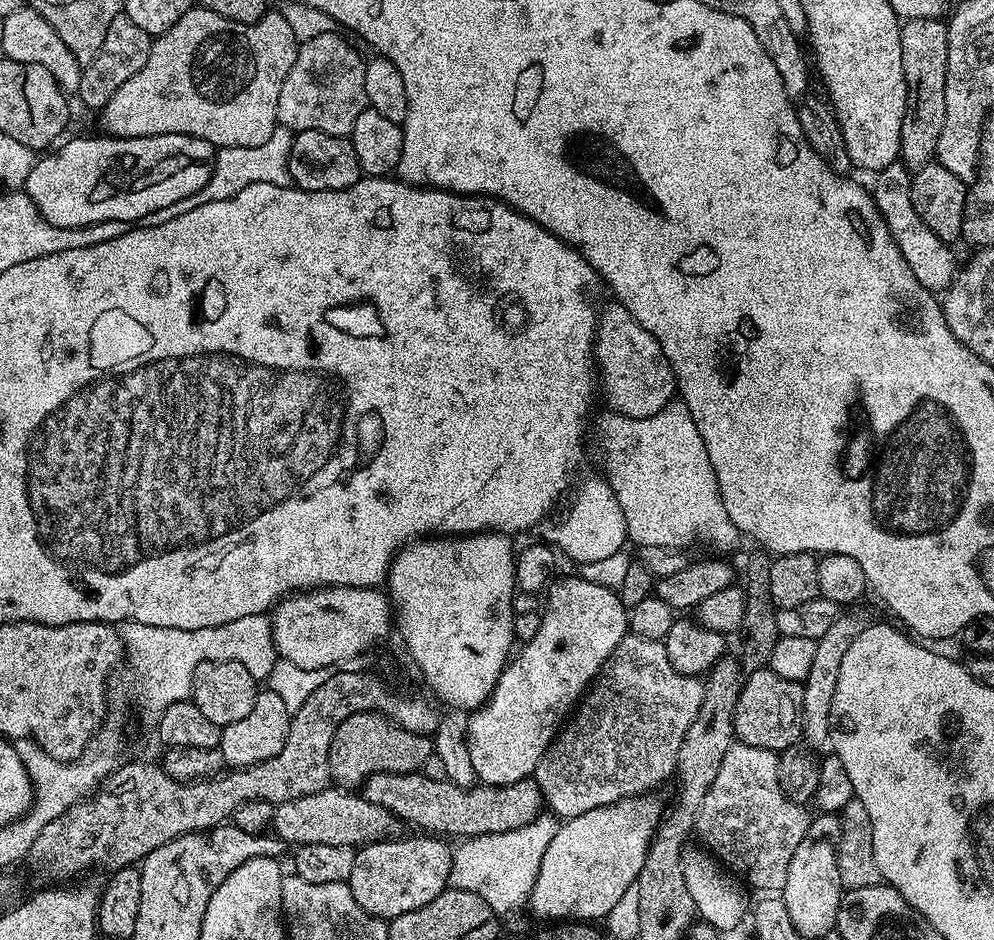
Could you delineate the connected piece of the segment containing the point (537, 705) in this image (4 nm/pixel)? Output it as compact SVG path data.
M572 574L565 580L560 580L551 585L547 589L548 600L543 605L543 615L540 617L540 625L538 626L538 634L534 634L534 638L530 638L521 648L520 653L513 655L505 664L502 674L498 678L498 682L494 686L494 690L488 695L487 700L471 713L472 716L466 720L467 740L470 752L470 759L474 764L476 771L476 779L480 784L497 784L498 786L506 786L513 784L519 780L529 779L535 773L538 762L542 758L542 754L546 754L546 750L552 745L552 741L556 738L556 733L560 731L562 725L569 719L570 713L579 705L583 695L588 691L591 683L595 680L596 675L603 668L605 662L610 658L610 654L614 654L614 650L618 646L618 642L622 642L622 638L629 635L628 627L629 609L624 607L620 601L619 595L613 589L606 586L594 586L594 582L586 582L579 574Z

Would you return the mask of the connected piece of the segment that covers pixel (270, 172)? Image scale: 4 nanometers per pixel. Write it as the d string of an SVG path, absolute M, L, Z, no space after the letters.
M276 127L274 134L262 142L262 146L246 146L245 148L221 148L215 153L212 177L200 190L165 209L156 210L146 214L138 222L139 227L162 226L162 222L170 222L170 218L178 218L178 214L186 214L186 210L194 210L194 206L202 206L211 200L225 200L238 190L246 190L246 186L254 186L254 182L270 182L274 186L289 187L292 184L288 159L290 158L290 146L292 145L293 131L291 128Z

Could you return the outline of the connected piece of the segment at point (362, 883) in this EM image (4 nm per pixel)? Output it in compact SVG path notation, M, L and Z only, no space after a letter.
M436 834L418 835L422 836L377 840L375 844L363 845L357 851L347 885L350 894L354 894L354 902L358 902L366 914L387 922L398 918L398 914L426 906L426 902L434 902L434 898L449 887L453 854L449 841Z

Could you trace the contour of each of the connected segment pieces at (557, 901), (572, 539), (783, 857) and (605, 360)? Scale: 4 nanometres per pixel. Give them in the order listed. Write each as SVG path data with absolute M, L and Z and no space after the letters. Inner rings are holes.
M648 798L620 800L605 808L586 810L586 814L578 814L573 820L564 820L550 846L546 846L546 854L542 854L542 866L526 901L527 907L532 907L533 914L540 920L553 916L556 922L600 922L596 920L610 915L623 902L624 895L633 891L656 834L657 823L658 812L656 816Z
M607 479L588 480L576 492L576 508L572 508L564 516L564 521L556 528L555 547L565 552L577 565L598 562L609 554L621 551L629 543L626 518L622 514L622 506L618 506L618 498L608 485Z
M739 742L732 743L730 750L726 750L726 758L722 758L722 767L714 777L710 790L706 790L702 810L698 810L696 815L695 835L700 836L699 843L733 873L739 874L745 881L748 879L760 894L783 893L786 870L790 870L790 858L794 858L798 842L806 838L810 823L810 815L808 816L807 810L804 809L807 807L801 801L792 800L782 790L778 778L779 765L779 755L770 749L759 749L757 746Z
M609 302L598 316L594 359L604 396L617 415L648 418L664 409L675 397L676 379L662 346L626 310L626 306Z

